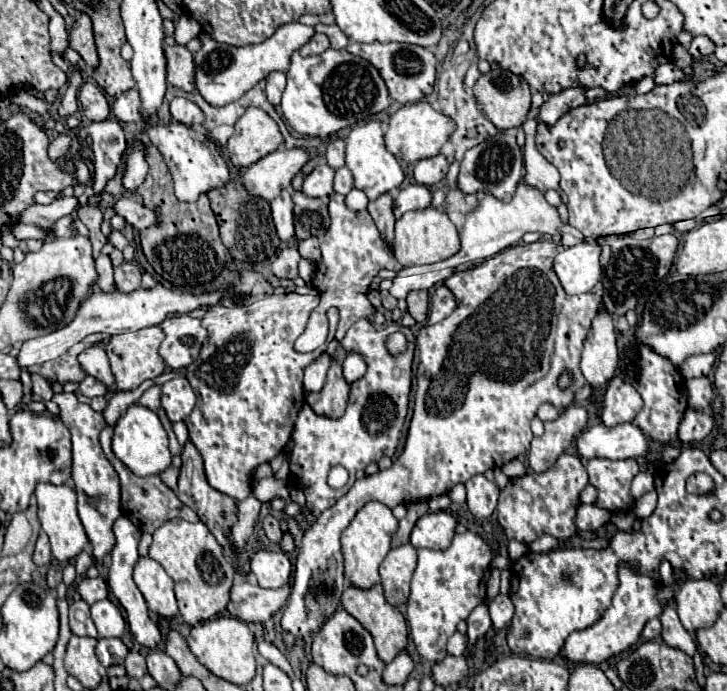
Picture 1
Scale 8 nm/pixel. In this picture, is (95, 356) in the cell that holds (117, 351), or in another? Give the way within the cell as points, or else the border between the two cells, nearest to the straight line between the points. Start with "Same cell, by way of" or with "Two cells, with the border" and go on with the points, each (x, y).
Two cells, with the border (105, 342), (104, 349), (107, 353), (110, 362), (110, 367), (115, 379), (114, 390)

